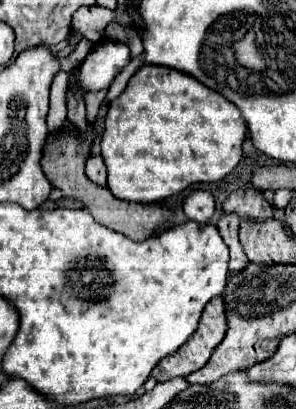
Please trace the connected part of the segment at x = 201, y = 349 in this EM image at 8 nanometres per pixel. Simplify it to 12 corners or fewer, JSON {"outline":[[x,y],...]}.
{"outline":[[223,298],[205,306],[197,332],[151,376],[165,382],[203,368],[223,340]]}

